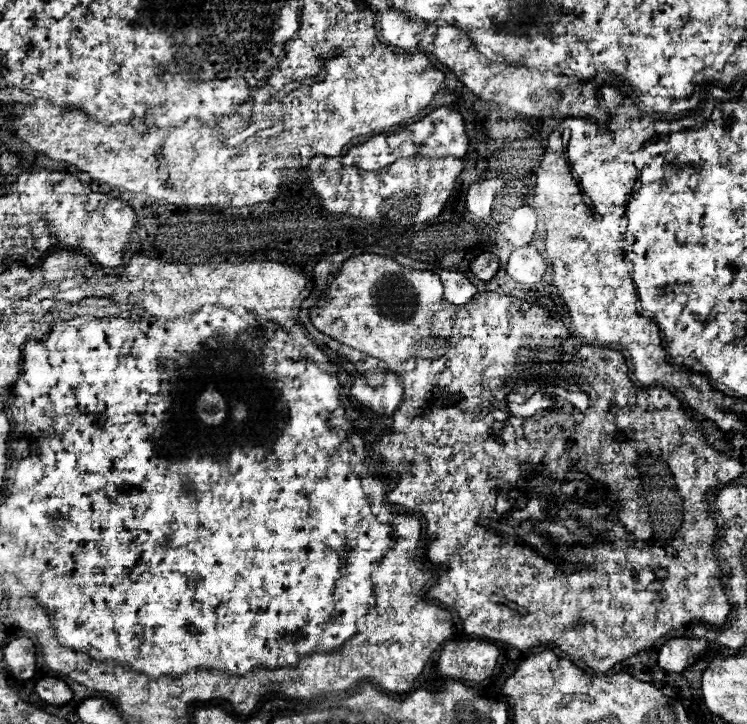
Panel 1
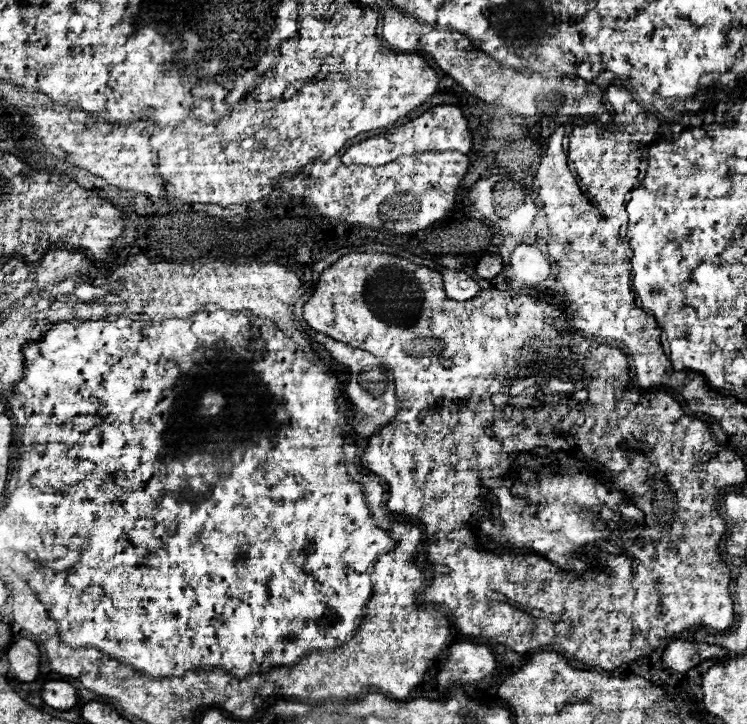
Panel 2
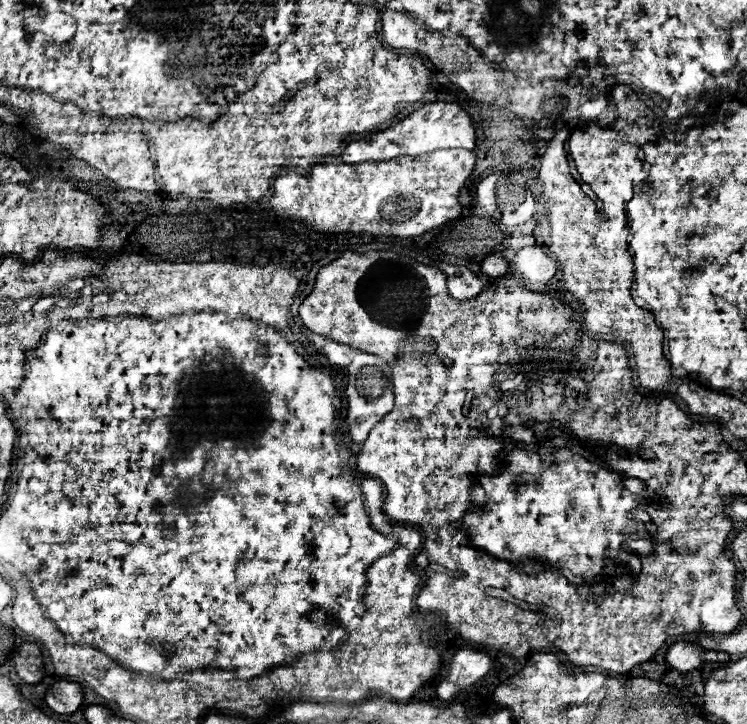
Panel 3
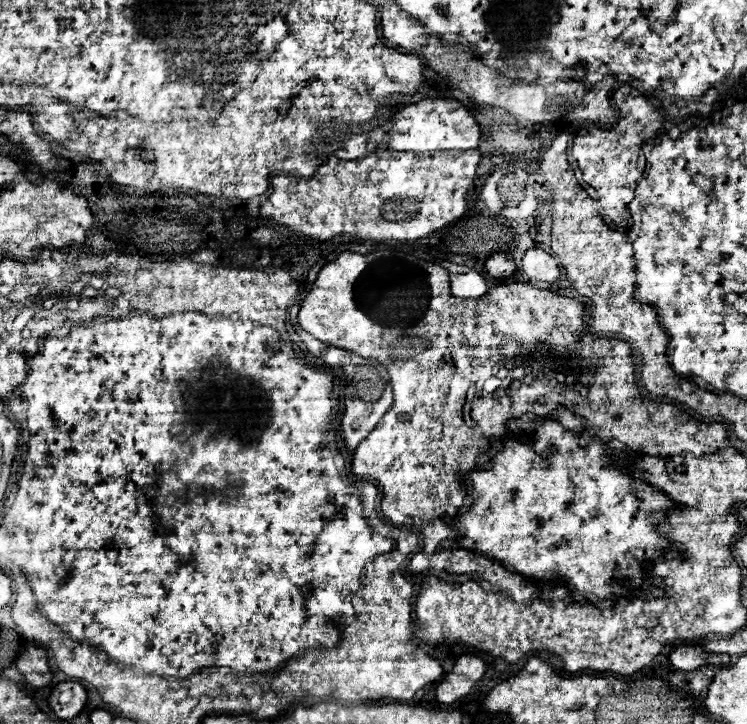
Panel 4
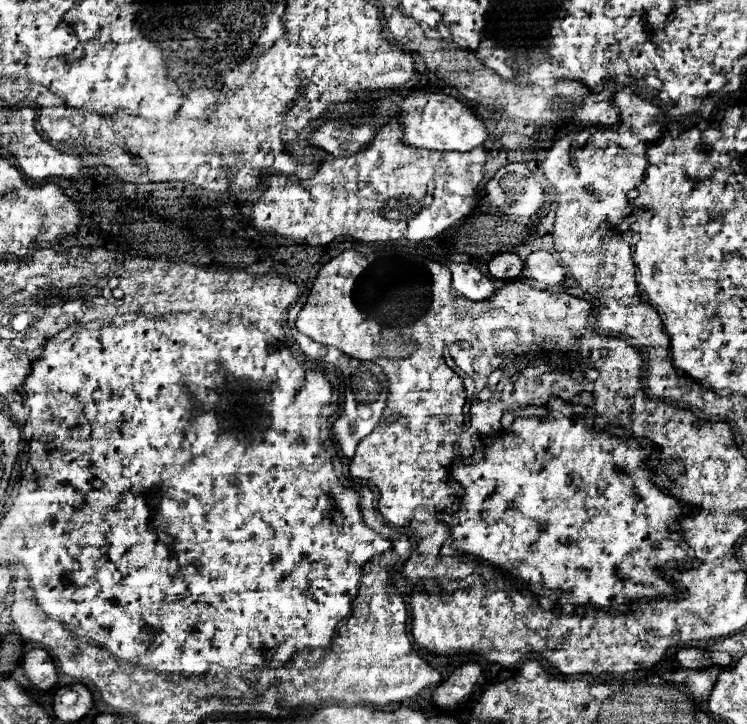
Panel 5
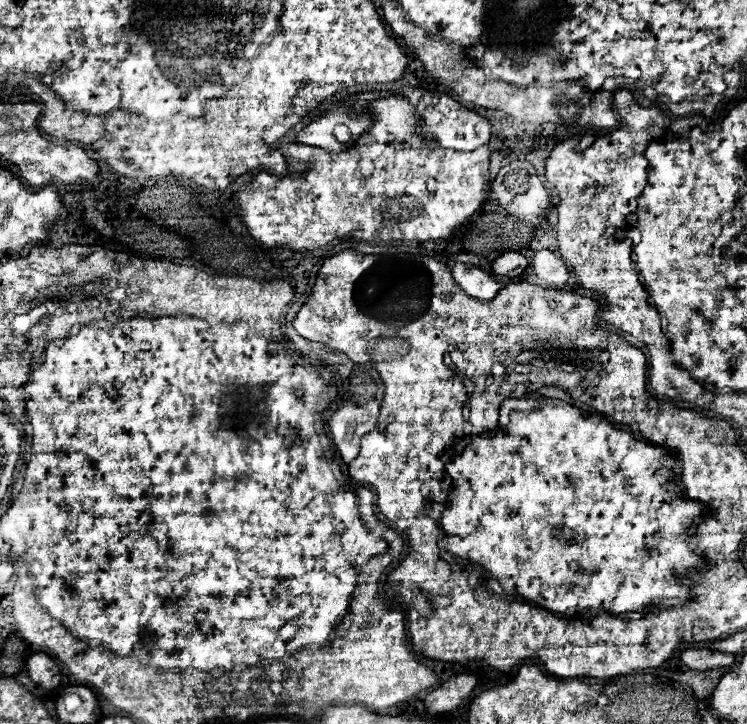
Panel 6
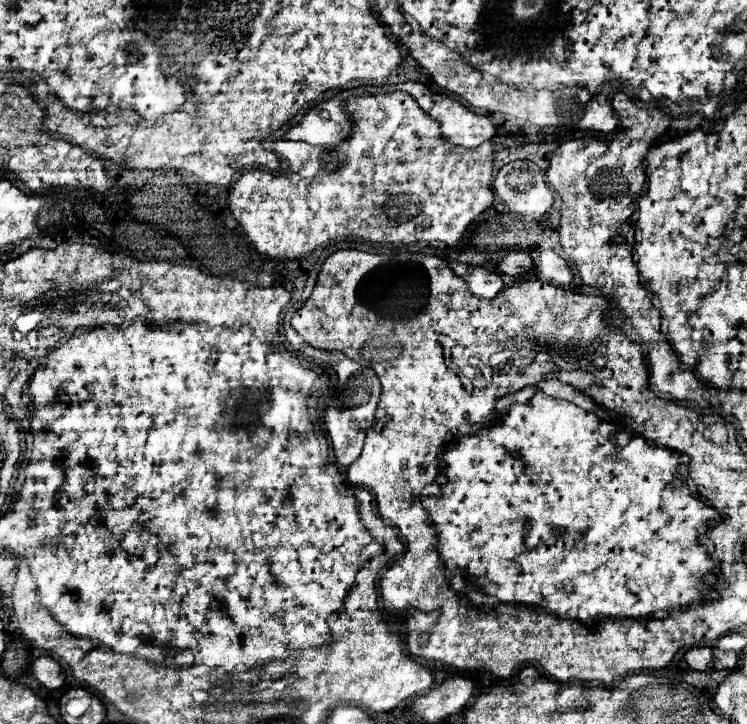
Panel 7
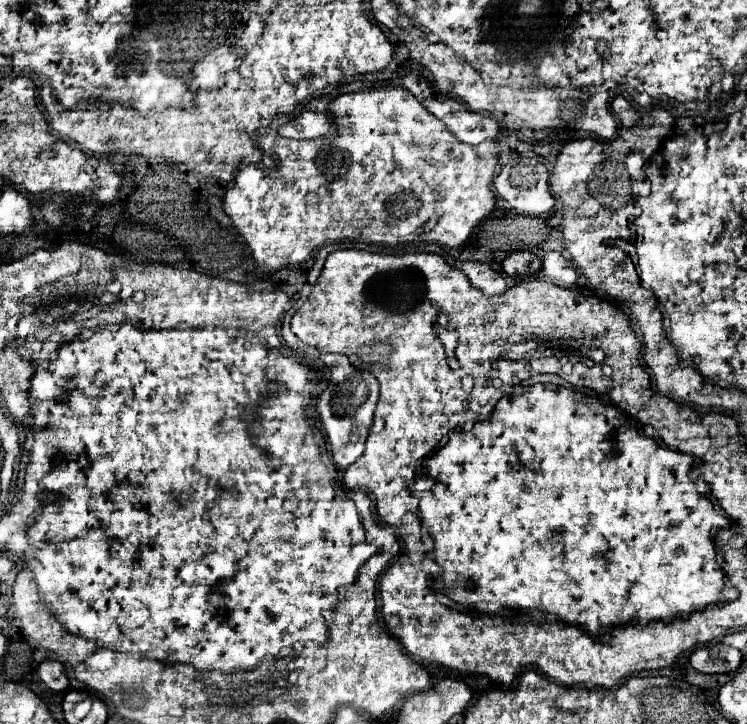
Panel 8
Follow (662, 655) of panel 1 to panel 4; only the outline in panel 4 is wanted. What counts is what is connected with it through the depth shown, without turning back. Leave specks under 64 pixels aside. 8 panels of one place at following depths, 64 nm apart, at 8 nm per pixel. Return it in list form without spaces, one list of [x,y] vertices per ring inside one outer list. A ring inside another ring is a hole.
[[[678,646],[670,652],[670,662],[674,664],[676,670],[696,670],[700,666],[708,664],[728,664],[730,656],[728,654],[714,654],[714,652],[704,652],[704,648],[696,646]]]

